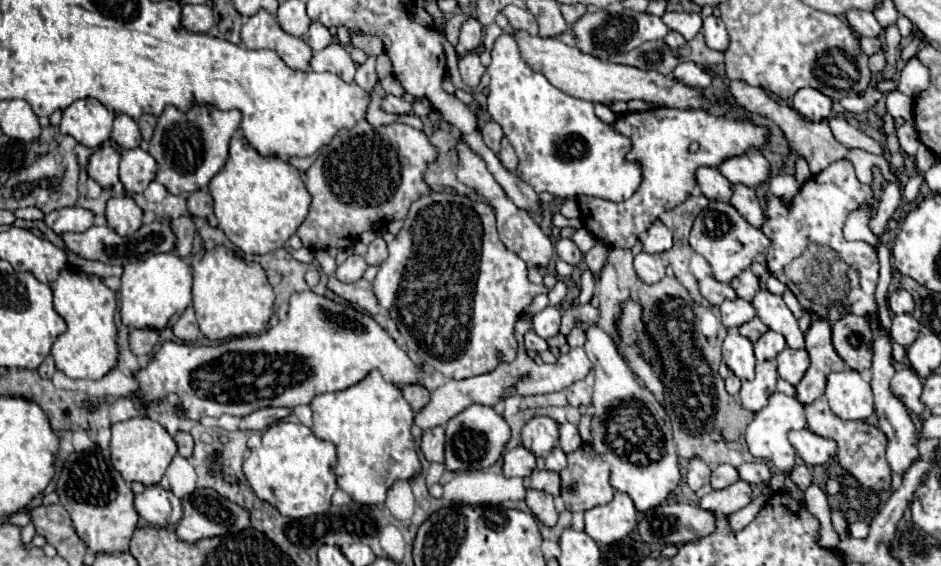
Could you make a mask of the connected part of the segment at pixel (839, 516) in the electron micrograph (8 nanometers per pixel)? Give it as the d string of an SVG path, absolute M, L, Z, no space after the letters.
M833 510L833 518L831 518L831 522L833 522L833 530L839 534L839 538L845 538L847 536L847 520L845 520L845 516L843 516L843 512L841 510Z

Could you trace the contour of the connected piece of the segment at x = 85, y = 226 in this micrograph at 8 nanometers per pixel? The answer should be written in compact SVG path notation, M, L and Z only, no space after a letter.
M71 206L71 208L61 208L61 210L53 210L51 214L45 216L45 224L55 232L85 232L93 226L95 214L87 208L79 208L79 206Z

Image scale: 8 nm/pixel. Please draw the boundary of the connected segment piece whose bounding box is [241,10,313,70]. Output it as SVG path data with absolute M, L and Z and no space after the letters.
M259 10L255 16L247 18L241 28L241 42L247 50L275 50L289 68L309 70L313 50L301 38L283 32L275 16L265 10Z

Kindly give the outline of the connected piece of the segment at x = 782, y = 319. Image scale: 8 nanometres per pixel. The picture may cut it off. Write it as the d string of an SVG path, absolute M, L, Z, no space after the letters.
M759 290L751 300L751 304L755 306L757 316L761 318L763 324L785 336L789 348L797 350L803 348L803 332L799 330L795 316L791 314L781 296L775 296L767 290Z

